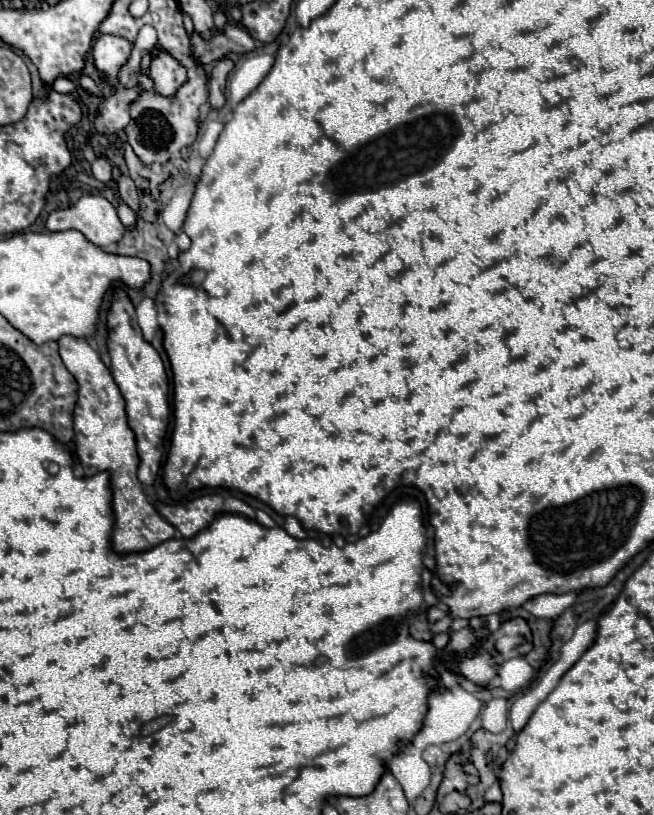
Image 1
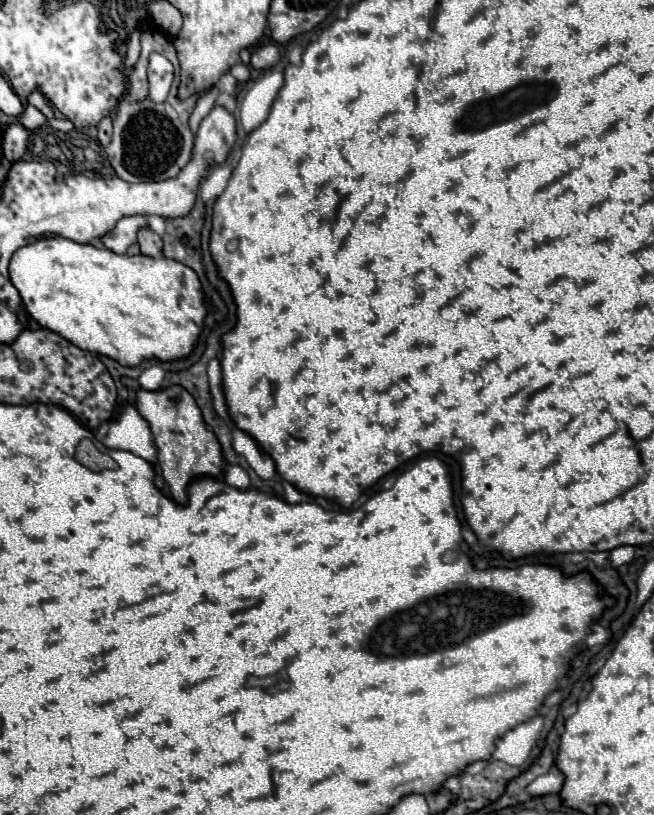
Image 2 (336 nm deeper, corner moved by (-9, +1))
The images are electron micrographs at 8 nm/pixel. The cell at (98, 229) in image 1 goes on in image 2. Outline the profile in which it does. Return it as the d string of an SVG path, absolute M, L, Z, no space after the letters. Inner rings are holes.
M132 215L132 217L122 217L116 227L100 237L100 243L114 253L126 253L126 249L136 243L136 233L140 227L148 225L144 215Z

